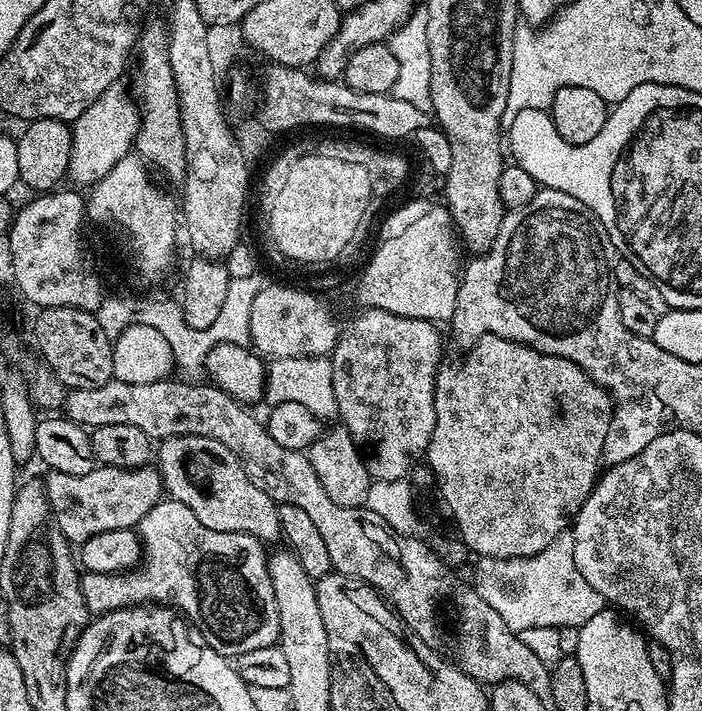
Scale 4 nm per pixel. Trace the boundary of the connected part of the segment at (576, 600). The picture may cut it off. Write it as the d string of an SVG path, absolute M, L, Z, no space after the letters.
M565 530L536 556L517 560L495 560L481 556L475 561L474 587L478 598L490 602L493 610L502 614L502 622L518 633L530 627L554 627L561 630L579 630L594 614L605 611L606 601L586 578L582 578L574 562L574 538Z

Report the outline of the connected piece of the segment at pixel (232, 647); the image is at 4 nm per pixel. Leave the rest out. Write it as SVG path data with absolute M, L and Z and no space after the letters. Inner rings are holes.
M171 498L161 499L154 505L150 514L142 518L138 525L138 535L142 545L142 559L137 567L127 572L98 574L84 572L80 578L80 589L89 613L103 614L119 608L137 606L171 606L177 613L193 618L200 612L200 591L208 580L209 616L198 624L199 634L218 654L235 658L250 650L262 650L276 644L280 638L280 611L274 596L274 582L268 569L269 555L264 552L265 545L254 539L248 532L223 532L202 526L198 518L182 502ZM224 608L228 608L228 628L216 628L224 620Z

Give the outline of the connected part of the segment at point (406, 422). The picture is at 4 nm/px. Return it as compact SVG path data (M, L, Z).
M365 308L360 312L361 316L352 325L345 327L340 334L340 341L330 353L332 362L332 373L334 374L334 398L338 402L338 416L342 421L343 427L348 429L356 441L357 448L360 449L368 472L373 480L402 480L411 473L425 459L428 451L428 443L434 434L434 394L436 393L436 374L442 367L440 355L444 352L444 344L440 341L440 332L435 323L431 320L422 318L402 317L400 314L390 313L388 310Z

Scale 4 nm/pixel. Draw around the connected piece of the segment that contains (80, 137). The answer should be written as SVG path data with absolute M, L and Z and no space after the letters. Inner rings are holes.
M120 86L107 88L95 104L89 106L71 125L72 145L67 175L69 181L85 186L94 185L106 174L110 174L116 163L133 151L140 128L141 109L137 101L132 96L131 98Z

